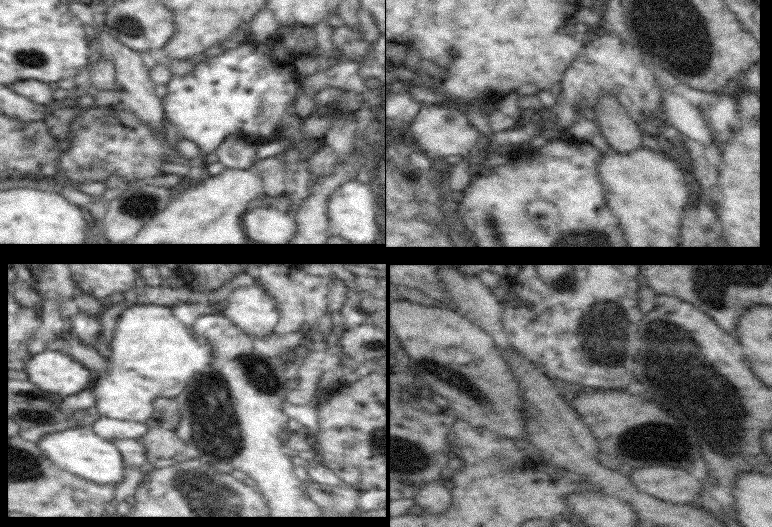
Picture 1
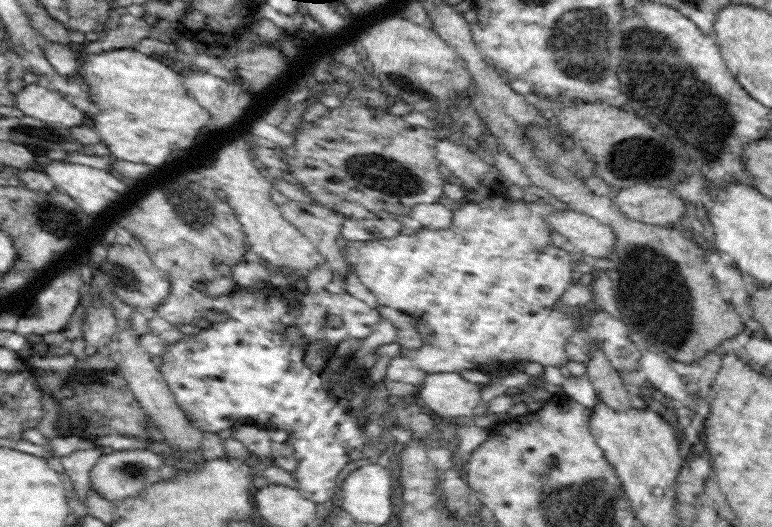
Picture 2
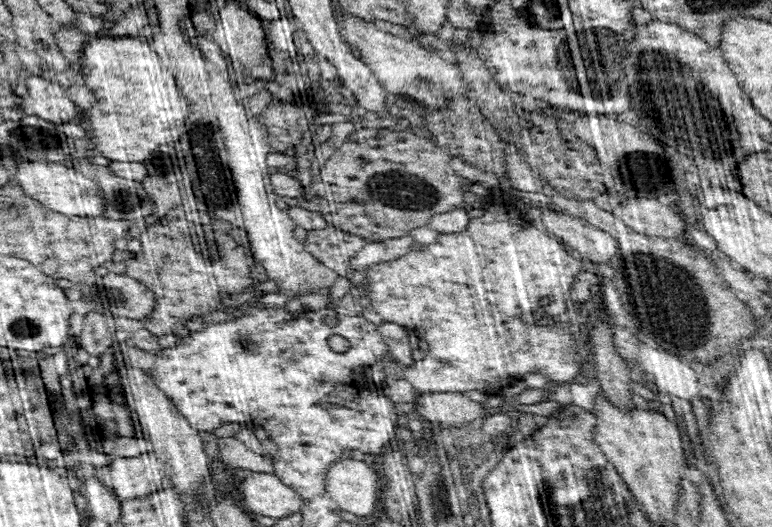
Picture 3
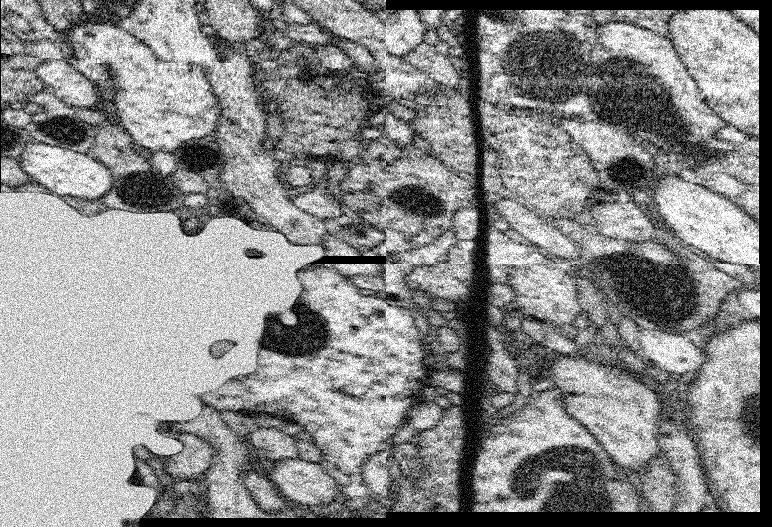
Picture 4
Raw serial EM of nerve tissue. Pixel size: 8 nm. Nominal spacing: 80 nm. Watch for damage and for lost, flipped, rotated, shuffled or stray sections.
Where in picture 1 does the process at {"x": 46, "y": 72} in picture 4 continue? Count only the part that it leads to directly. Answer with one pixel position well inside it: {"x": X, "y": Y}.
{"x": 52, "y": 371}

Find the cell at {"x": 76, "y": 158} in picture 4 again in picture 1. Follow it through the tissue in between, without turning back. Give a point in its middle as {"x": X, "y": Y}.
{"x": 76, "y": 450}

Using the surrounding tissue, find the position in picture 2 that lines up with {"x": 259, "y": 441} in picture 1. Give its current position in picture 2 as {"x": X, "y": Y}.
{"x": 235, "y": 156}

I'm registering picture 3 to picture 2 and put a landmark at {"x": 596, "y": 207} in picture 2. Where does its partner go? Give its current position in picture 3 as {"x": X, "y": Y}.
{"x": 605, "y": 220}

